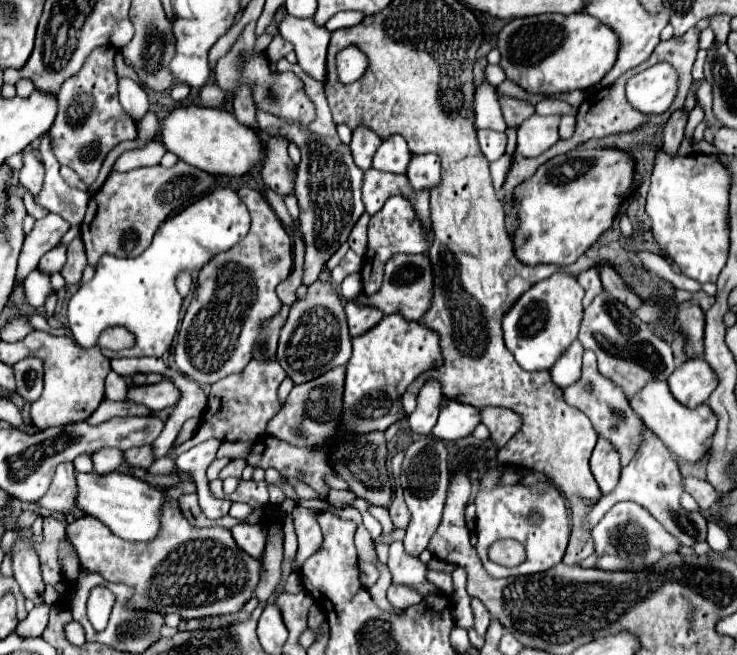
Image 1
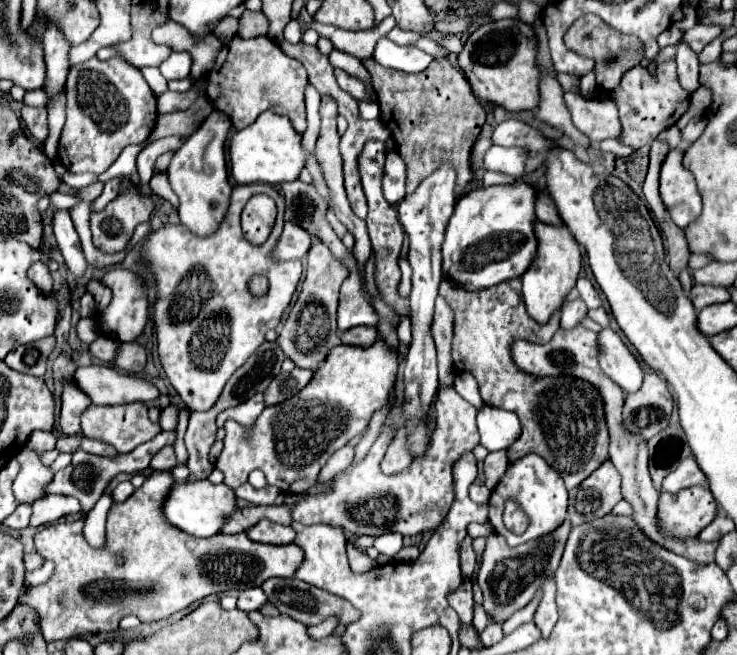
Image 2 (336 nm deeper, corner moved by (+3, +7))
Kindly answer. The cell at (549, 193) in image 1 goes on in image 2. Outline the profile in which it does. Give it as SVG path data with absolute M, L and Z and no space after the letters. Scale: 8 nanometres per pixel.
M524 180L490 188L480 186L460 196L442 244L442 274L470 290L520 278L530 268L538 248L532 200L536 200L536 188Z

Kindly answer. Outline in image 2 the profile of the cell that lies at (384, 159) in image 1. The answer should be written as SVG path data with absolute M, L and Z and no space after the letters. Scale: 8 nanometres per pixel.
M396 150L386 152L382 190L390 204L396 204L406 196L406 166Z

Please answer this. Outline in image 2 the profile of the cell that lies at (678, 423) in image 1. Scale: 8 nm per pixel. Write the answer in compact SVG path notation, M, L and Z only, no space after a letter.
M604 328L600 334L600 366L626 394L640 388L644 380L644 370L640 368L636 356L620 340L612 328Z

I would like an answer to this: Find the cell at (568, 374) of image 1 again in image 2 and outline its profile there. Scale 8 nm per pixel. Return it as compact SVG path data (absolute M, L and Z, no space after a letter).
M578 298L578 300L572 300L564 306L562 310L562 318L560 318L560 328L564 330L572 330L576 326L580 326L580 322L588 316L588 308L586 304Z

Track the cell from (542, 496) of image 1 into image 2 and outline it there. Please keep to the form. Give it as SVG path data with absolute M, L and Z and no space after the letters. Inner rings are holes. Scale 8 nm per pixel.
M528 454L522 460L518 460L516 464L508 466L500 484L492 490L488 510L490 510L488 518L490 518L490 524L492 524L494 532L504 536L508 546L514 548L514 546L526 544L528 540L538 540L540 536L548 536L548 532L554 532L568 518L568 490L564 486L564 480L560 478L560 474L556 474L552 470L552 466L548 466L540 456ZM508 500L514 500L530 520L526 532L520 534L520 536L508 532L506 526L502 524L502 512L504 512L504 504Z

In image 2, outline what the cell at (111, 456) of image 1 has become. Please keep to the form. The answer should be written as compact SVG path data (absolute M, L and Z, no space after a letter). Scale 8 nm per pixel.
M60 434L60 436L58 436L58 450L60 450L60 452L76 452L76 450L80 450L82 440L84 440L82 434L74 434L74 436Z

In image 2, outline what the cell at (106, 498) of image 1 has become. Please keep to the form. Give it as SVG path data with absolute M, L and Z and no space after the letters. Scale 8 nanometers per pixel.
M208 480L174 482L162 504L162 516L170 526L180 528L182 532L188 532L192 536L204 536L204 538L218 534L224 520L234 510L236 510L236 496L232 488L228 488L226 484L212 484Z

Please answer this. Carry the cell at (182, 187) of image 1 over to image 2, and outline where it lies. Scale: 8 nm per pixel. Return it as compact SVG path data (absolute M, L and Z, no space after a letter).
M124 180L122 182L122 188L118 192L118 196L98 214L90 216L90 226L92 226L92 238L94 238L94 244L104 250L104 252L120 252L126 242L132 238L134 234L134 228L142 222L148 222L150 216L154 212L154 200L150 198L150 194L144 194L140 192L130 180Z

